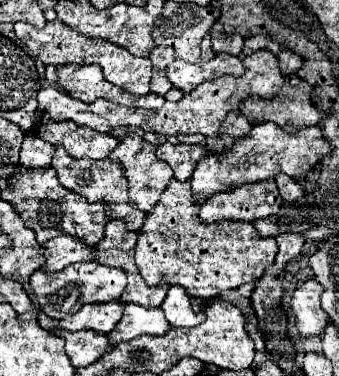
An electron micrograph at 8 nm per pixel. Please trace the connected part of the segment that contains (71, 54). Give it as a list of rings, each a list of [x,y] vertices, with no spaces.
[[[47,21],[43,29],[37,29],[27,23],[19,23],[19,39],[29,47],[29,51],[41,59],[45,65],[65,65],[65,63],[77,63],[77,65],[91,65],[99,63],[103,69],[103,77],[133,93],[133,95],[147,95],[149,93],[149,81],[151,81],[151,61],[147,57],[135,57],[127,49],[117,47],[103,39],[91,39],[81,35],[79,31],[71,29],[69,25],[63,25],[63,21]]]

